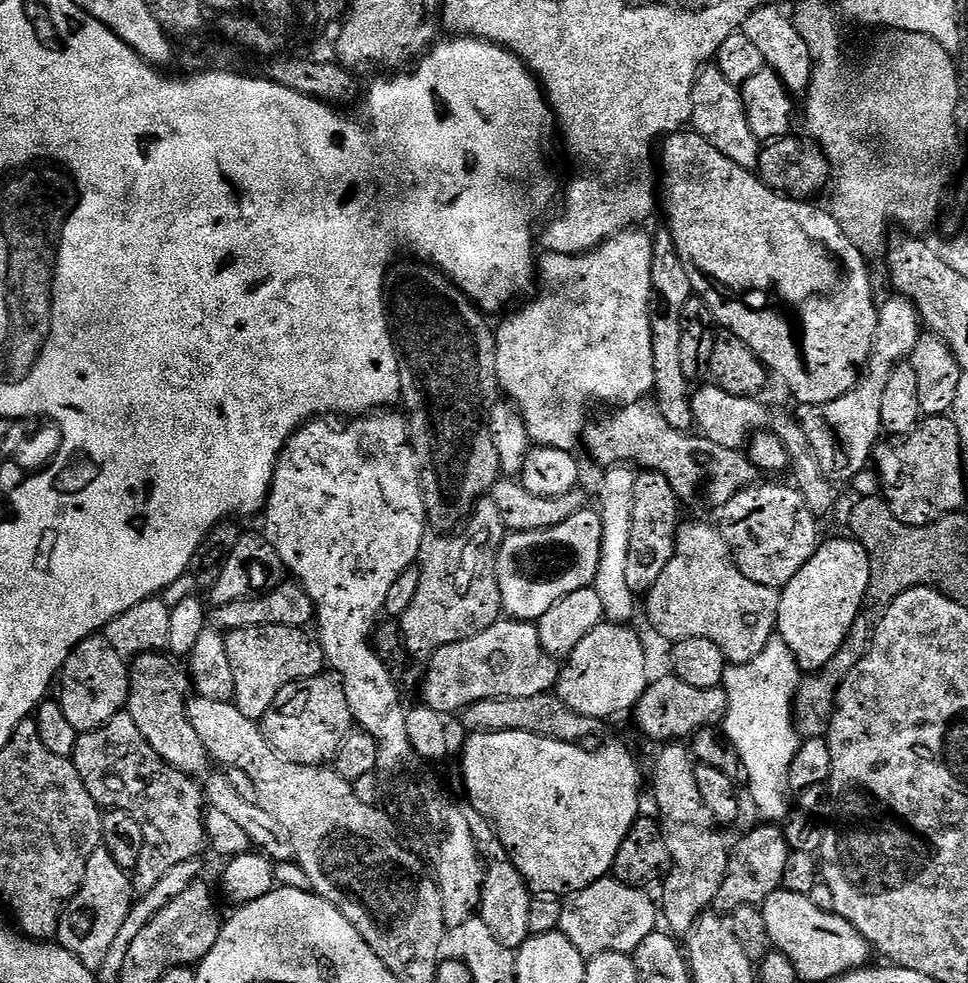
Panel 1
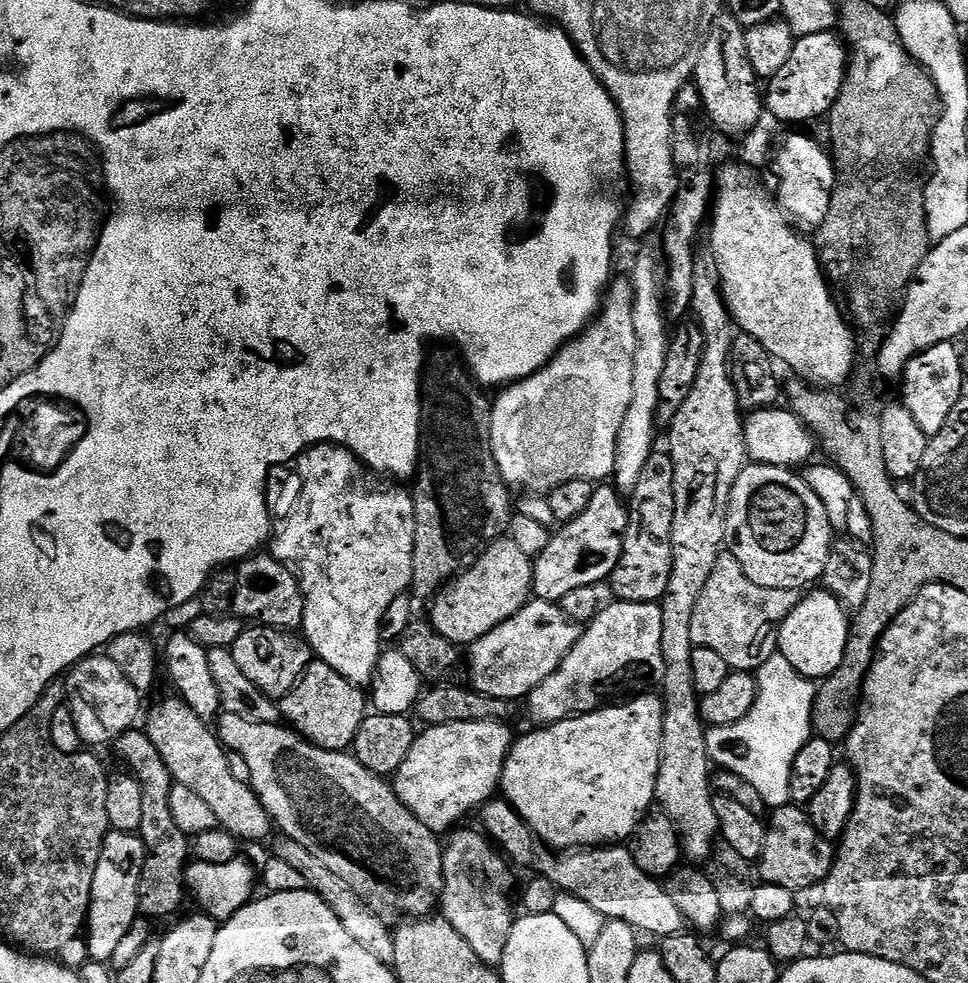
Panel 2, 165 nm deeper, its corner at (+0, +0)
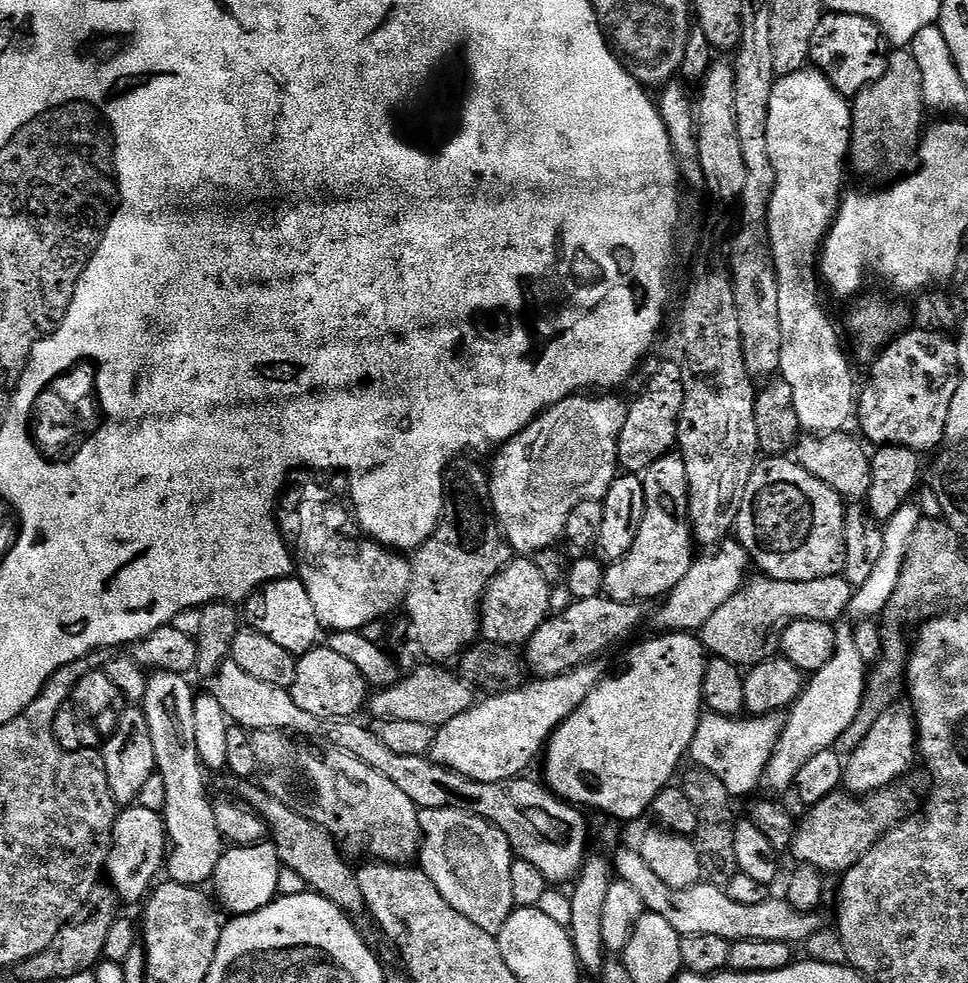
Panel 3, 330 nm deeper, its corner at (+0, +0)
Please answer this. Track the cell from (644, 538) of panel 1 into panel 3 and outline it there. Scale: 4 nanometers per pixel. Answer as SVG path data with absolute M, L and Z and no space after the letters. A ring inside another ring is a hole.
M669 454L658 458L654 466L650 466L643 472L644 482L644 513L642 522L636 528L636 537L630 546L628 553L620 560L611 561L604 569L603 595L609 600L619 604L643 605L644 600L656 600L667 597L668 593L686 578L688 571L692 569L694 555L694 541L692 529L688 523L688 479L686 478L686 466L679 454Z

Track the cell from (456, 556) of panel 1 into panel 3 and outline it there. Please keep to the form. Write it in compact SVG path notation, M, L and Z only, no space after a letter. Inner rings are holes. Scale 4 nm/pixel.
M516 558L492 581L480 601L480 636L489 644L523 646L550 615L552 589L542 578L535 559ZM516 560L516 561L515 561ZM517 644L517 645L516 645Z

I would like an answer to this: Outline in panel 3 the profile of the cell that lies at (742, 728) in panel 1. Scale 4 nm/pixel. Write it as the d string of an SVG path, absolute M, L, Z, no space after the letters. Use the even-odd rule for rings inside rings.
M715 714L701 715L690 749L691 763L718 777L722 786L726 786L728 795L733 798L751 797L751 792L762 784L772 752L780 740L782 727L781 717L776 714L767 718L752 718L756 720L744 719Z

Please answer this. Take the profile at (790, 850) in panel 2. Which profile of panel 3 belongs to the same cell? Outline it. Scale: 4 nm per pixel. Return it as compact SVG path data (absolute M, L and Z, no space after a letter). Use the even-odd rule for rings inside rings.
M895 787L884 788L881 792L873 792L870 796L849 796L843 791L832 793L822 802L811 805L804 817L799 817L796 833L792 835L791 855L796 855L801 865L814 867L821 874L837 872L843 874L856 865L890 829L895 828L905 819L909 811L908 800Z

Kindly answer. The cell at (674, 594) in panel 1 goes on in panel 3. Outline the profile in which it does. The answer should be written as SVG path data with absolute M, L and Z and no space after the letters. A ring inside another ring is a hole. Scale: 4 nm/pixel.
M763 574L757 577L757 580L749 579L738 594L730 598L730 602L722 602L722 606L718 606L718 610L714 610L714 614L710 614L698 629L698 639L704 645L705 653L717 660L751 666L775 657L780 647L780 636L792 623L809 620L835 625L836 619L847 613L854 591L853 585L843 575L814 578L810 582L770 580Z

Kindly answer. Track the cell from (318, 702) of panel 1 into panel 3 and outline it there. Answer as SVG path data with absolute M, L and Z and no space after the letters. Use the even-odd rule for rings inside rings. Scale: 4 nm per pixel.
M317 646L296 662L296 673L291 686L294 706L314 714L319 720L347 720L355 717L359 708L365 707L370 696L370 684L364 681L360 668L336 648Z

